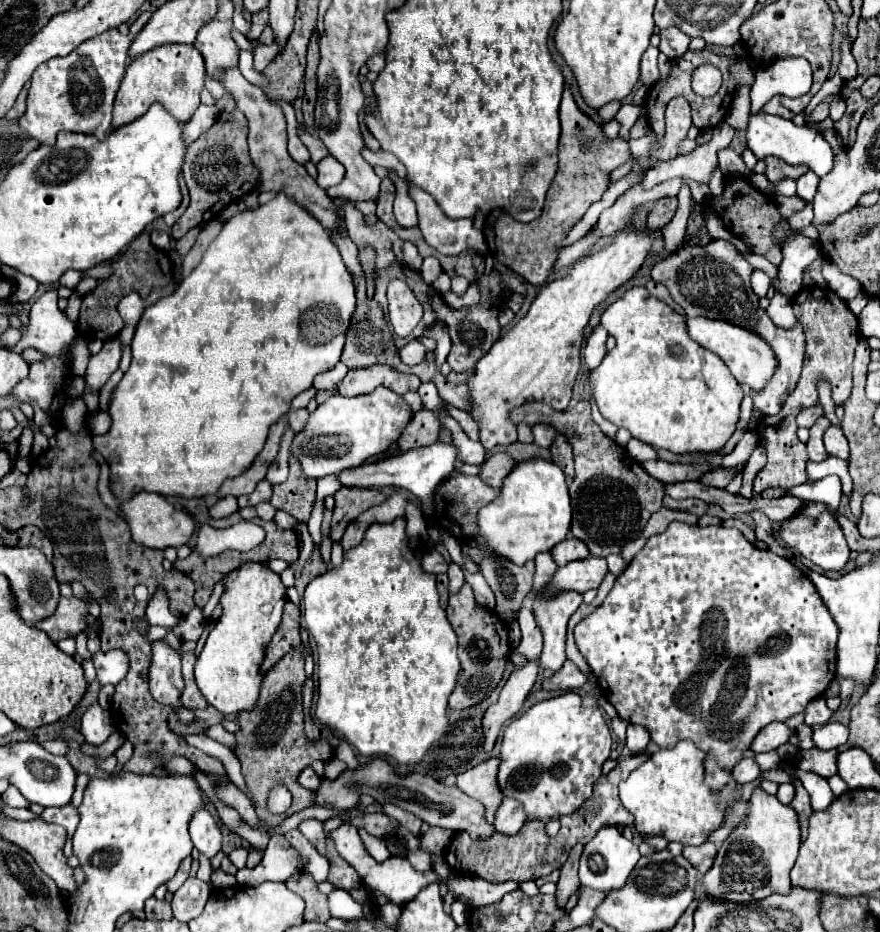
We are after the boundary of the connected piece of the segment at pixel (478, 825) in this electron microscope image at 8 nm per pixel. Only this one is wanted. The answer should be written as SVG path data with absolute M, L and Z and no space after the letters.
M376 758L364 766L358 766L356 770L346 770L336 780L324 778L322 784L318 786L318 790L314 790L314 796L316 796L314 804L316 806L332 804L340 810L346 810L346 808L354 808L362 794L370 794L380 804L384 804L384 802L396 804L396 806L412 812L420 820L428 822L430 826L440 826L440 828L450 828L450 830L466 830L468 834L472 834L472 838L490 838L496 832L494 826L488 824L484 818L484 804L476 802L474 798L468 798L458 786L444 786L438 780L434 780L432 776L424 776L424 774L416 774L416 772L398 776L392 770L392 766L382 758Z

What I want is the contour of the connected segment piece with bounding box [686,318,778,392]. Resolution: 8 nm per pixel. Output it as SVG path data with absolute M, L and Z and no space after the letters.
M686 318L688 324L688 332L690 338L696 340L700 346L712 350L714 354L718 354L724 364L730 368L730 372L734 374L734 378L742 384L748 384L754 392L764 390L766 382L770 382L772 372L776 372L776 356L772 352L772 348L768 346L768 342L764 342L764 338L760 338L758 334L752 334L746 328L728 324L724 320L710 320L710 318Z

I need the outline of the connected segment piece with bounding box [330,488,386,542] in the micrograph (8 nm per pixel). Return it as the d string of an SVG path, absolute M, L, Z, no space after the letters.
M342 488L334 494L334 500L336 500L336 508L332 516L330 540L340 542L348 522L358 518L364 510L384 502L386 494L378 490L368 490L368 488Z

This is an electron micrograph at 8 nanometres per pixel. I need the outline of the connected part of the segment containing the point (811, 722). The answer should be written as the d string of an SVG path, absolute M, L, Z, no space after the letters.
M820 696L820 698L812 700L812 702L806 706L804 714L806 714L806 724L808 724L808 726L816 726L816 724L828 722L830 716L832 716L832 710L826 706L824 696Z

